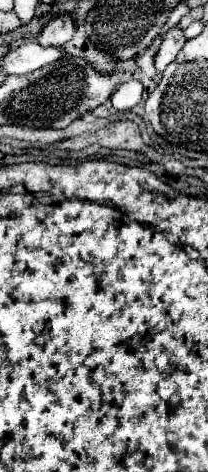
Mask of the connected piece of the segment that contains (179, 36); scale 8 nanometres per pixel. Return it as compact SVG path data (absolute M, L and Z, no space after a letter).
M179 26L171 28L171 30L165 34L165 38L163 38L163 42L161 42L161 48L159 48L157 56L155 56L155 70L157 70L159 74L165 72L165 68L177 58L179 50L183 48L183 44L185 44L185 38L183 38L183 30L181 30Z

